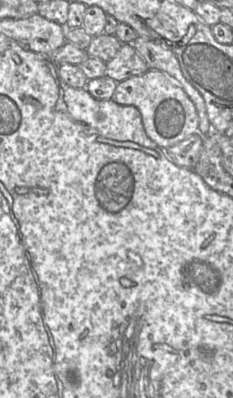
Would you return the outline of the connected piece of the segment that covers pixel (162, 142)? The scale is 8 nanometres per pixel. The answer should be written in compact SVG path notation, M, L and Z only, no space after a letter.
M148 70L121 81L111 99L120 105L136 107L147 136L160 148L167 149L198 132L199 117L194 103L179 82L165 72Z

